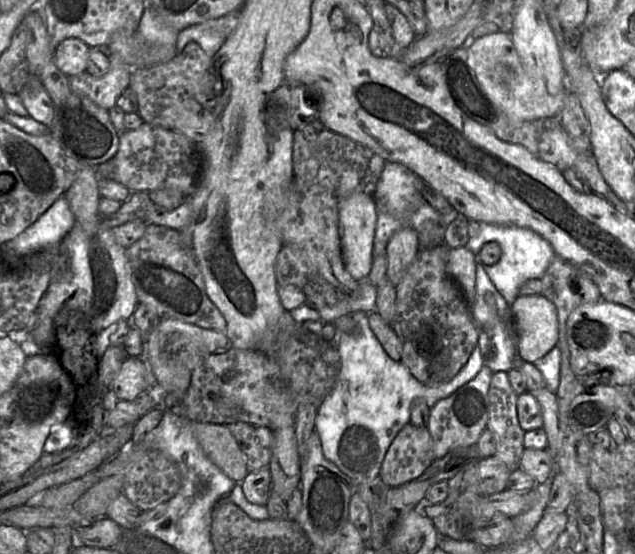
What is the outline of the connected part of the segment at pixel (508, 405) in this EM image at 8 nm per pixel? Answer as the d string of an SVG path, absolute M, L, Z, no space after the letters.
M508 372L493 373L488 398L489 416L486 428L496 439L494 455L514 471L520 467L525 449L525 431L518 420L517 395L511 387Z

